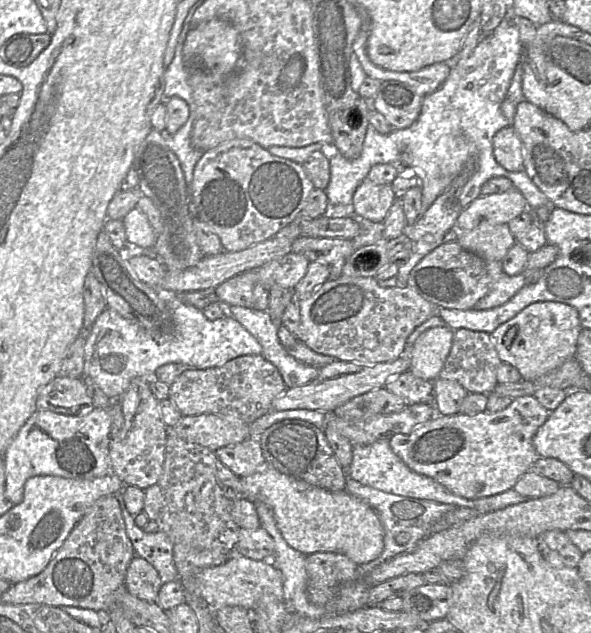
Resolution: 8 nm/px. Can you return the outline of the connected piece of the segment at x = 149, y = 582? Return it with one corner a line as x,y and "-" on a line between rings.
131,558
125,573
125,585
134,597
155,603
162,581
156,569
145,559

